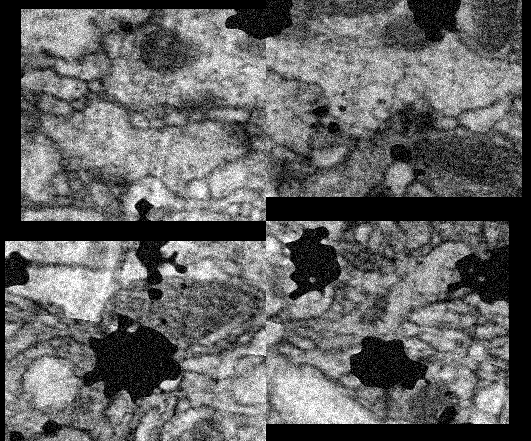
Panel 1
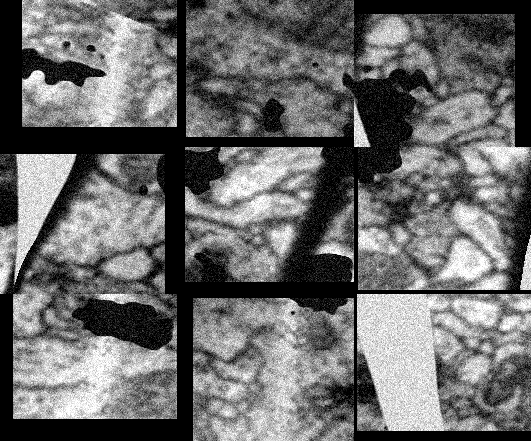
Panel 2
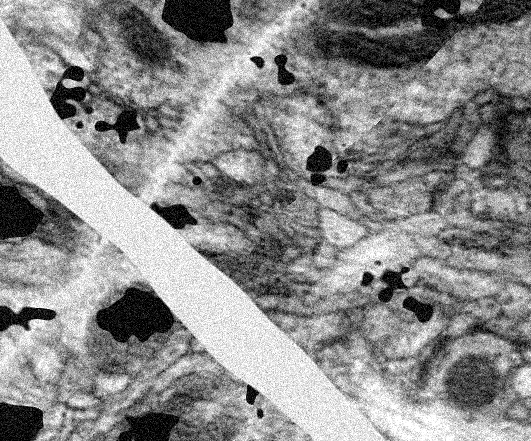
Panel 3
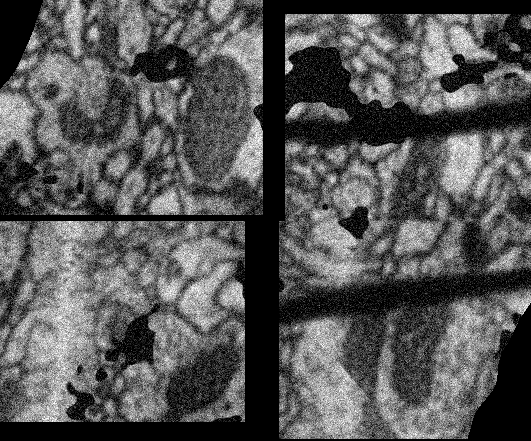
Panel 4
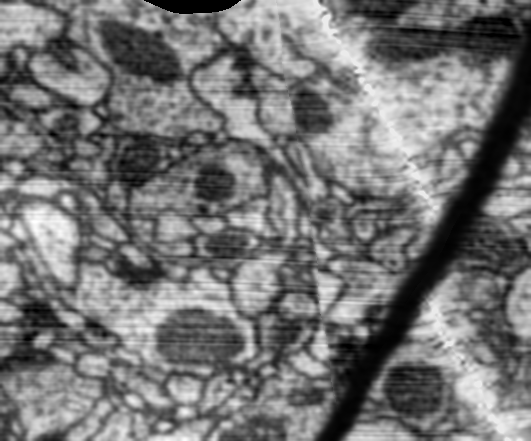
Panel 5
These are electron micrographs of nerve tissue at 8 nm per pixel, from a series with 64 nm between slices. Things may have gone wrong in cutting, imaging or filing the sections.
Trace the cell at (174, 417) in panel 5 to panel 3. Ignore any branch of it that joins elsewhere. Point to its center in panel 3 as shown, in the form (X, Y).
(80, 401)

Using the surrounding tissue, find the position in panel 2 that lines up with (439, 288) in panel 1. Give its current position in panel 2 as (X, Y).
(430, 140)

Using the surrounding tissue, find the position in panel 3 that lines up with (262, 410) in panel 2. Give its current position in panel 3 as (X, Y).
(101, 101)

